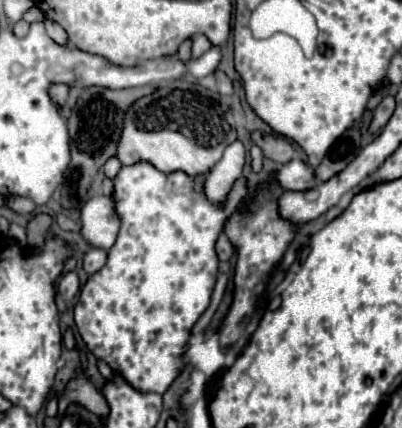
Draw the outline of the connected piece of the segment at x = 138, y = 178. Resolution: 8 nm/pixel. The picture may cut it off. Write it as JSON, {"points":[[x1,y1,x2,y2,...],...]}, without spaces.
{"points":[[150,162,122,166,112,182,114,208,120,218,118,240,108,250,106,266,92,274,84,284,80,292,80,304,74,308,74,318,82,340,96,358,104,360,134,390,164,394,184,366,182,356,188,348,190,328,210,304,218,276,218,256,214,246,230,216,238,210,238,204,248,196,246,178,240,176,232,184,224,204,214,204,204,196,202,180,182,174,182,170,176,170,174,174,162,174,150,166]]}

